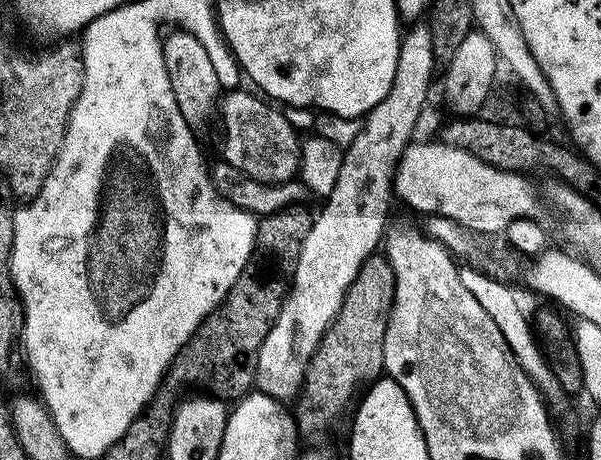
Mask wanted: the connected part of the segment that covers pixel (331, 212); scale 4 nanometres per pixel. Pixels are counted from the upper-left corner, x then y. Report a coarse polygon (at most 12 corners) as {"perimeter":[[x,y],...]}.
{"perimeter":[[429,24],[345,146],[256,389],[283,403],[383,244],[394,171],[436,81]]}

